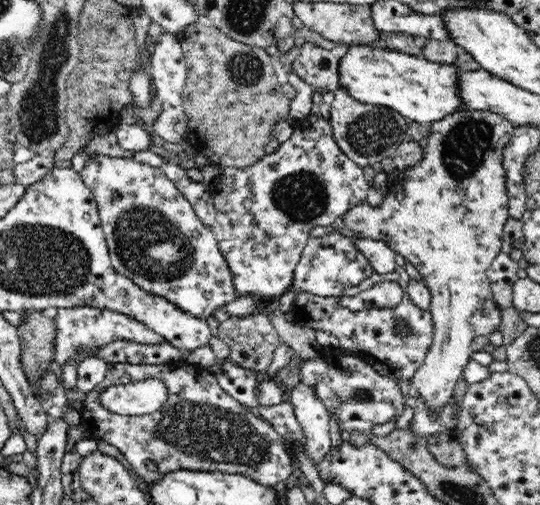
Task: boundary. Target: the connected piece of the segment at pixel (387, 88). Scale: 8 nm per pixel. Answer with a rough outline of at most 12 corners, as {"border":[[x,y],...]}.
{"border":[[347,46],[340,87],[421,125],[468,110],[460,72]]}

